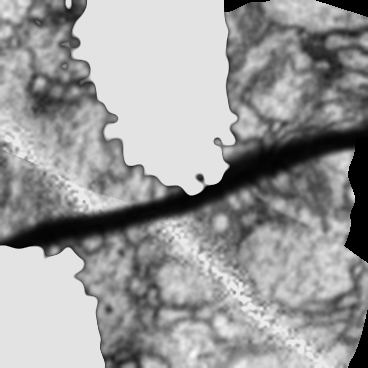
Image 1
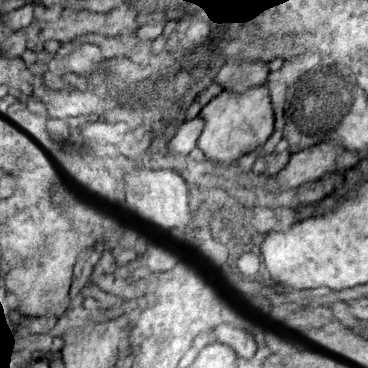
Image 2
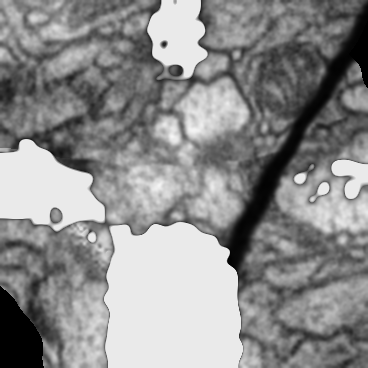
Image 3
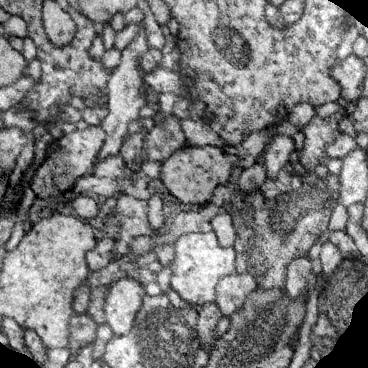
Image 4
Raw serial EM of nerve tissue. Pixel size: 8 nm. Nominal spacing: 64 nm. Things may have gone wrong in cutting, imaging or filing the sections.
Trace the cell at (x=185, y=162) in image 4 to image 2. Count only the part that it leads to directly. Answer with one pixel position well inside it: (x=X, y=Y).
(x=161, y=198)

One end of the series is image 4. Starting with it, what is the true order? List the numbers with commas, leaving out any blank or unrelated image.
4, 2, 3, 1

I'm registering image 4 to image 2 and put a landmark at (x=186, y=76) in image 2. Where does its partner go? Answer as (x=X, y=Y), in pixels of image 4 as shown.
(x=270, y=257)

